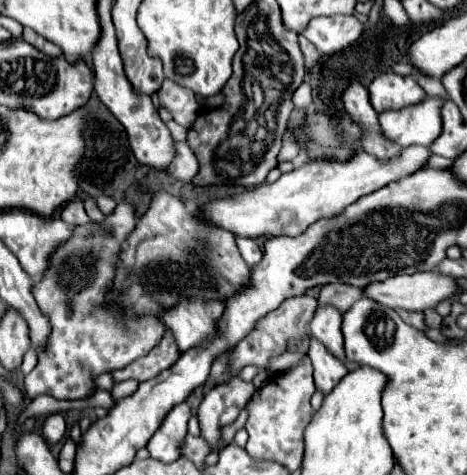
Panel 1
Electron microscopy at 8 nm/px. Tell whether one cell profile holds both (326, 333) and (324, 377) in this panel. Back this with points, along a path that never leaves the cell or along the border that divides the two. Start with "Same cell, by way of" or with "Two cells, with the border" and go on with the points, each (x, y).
Two cells, with the border (312, 338), (318, 339), (333, 357), (343, 362), (348, 372)

